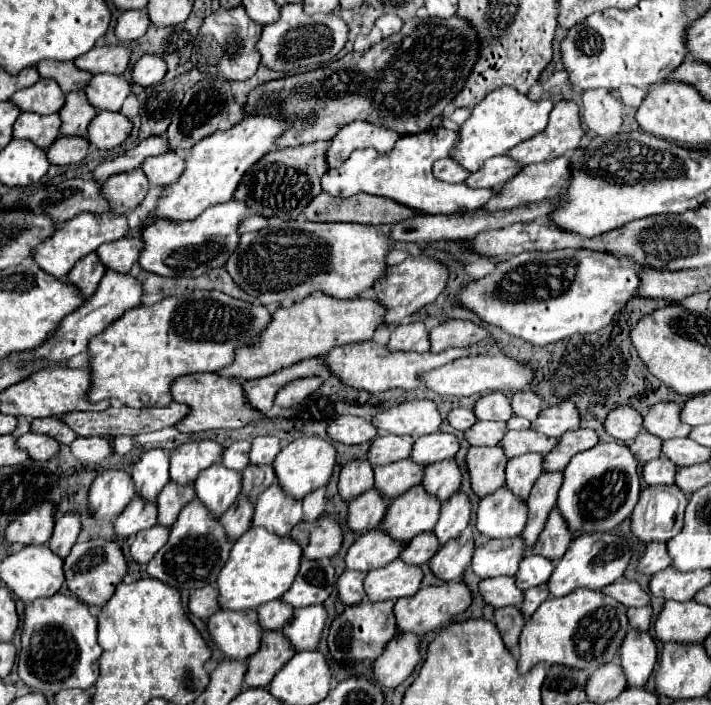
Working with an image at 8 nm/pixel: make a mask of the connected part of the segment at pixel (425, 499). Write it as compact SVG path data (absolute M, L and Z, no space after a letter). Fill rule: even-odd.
M419 484L391 502L381 528L391 536L409 542L413 536L433 530L439 520L439 510L441 502L437 496L429 494Z

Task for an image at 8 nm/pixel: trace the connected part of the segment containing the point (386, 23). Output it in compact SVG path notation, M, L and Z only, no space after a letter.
M381 16L377 20L377 28L383 32L385 38L395 34L397 30L401 30L401 26L403 26L403 20L399 16Z

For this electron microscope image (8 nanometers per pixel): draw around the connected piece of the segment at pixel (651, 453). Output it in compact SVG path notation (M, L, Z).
M641 432L641 434L629 444L629 450L635 454L635 458L639 458L641 464L645 464L645 462L649 462L649 460L659 458L659 454L661 454L661 444L663 444L663 440L655 438L655 436L649 434L649 432Z

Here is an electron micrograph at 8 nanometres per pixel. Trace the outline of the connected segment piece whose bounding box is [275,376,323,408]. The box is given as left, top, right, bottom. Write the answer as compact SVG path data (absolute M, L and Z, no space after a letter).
M307 376L307 378L297 378L293 382L287 382L275 396L275 404L281 408L291 408L299 404L307 394L313 394L319 386L323 384L323 376Z

